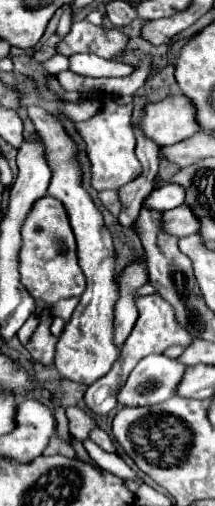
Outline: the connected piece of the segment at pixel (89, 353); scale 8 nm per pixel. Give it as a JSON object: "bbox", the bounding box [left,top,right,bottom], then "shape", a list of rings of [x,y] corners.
{"bbox":[28,105,120,385],"shape":[[[32,105],[28,107],[28,117],[36,125],[38,133],[42,135],[46,143],[46,155],[52,169],[52,181],[48,195],[60,199],[66,205],[70,225],[76,235],[78,243],[78,261],[86,275],[88,287],[80,297],[78,307],[72,313],[72,319],[66,323],[60,341],[56,345],[56,357],[54,363],[62,377],[70,381],[78,381],[84,385],[92,385],[100,377],[104,377],[114,361],[120,355],[120,347],[114,345],[114,303],[118,299],[118,287],[116,287],[116,271],[114,271],[114,247],[112,247],[112,235],[104,225],[102,213],[92,203],[90,195],[82,187],[82,171],[76,163],[76,143],[64,133],[62,125],[56,121],[54,115],[46,113],[44,109]]]}

